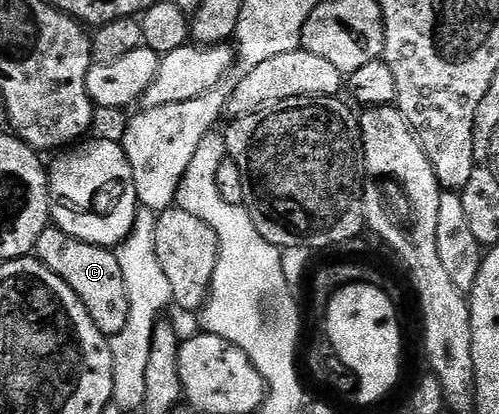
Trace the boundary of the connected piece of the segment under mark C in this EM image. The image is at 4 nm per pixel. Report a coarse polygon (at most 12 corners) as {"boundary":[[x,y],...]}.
{"boundary":[[50,226],[35,259],[111,338],[130,317],[116,252]]}

